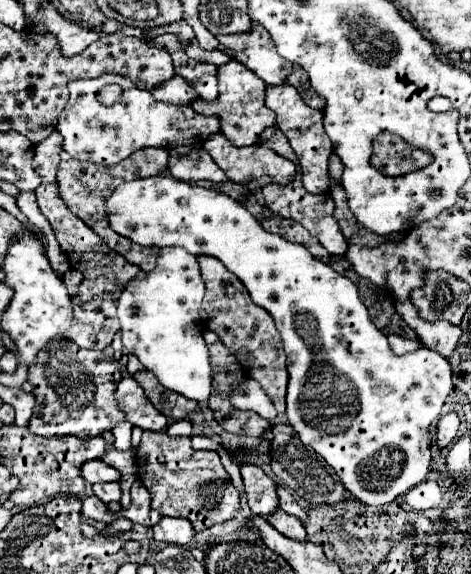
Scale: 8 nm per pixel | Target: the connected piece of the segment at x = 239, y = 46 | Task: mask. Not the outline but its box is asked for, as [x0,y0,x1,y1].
[218,22,292,84]

